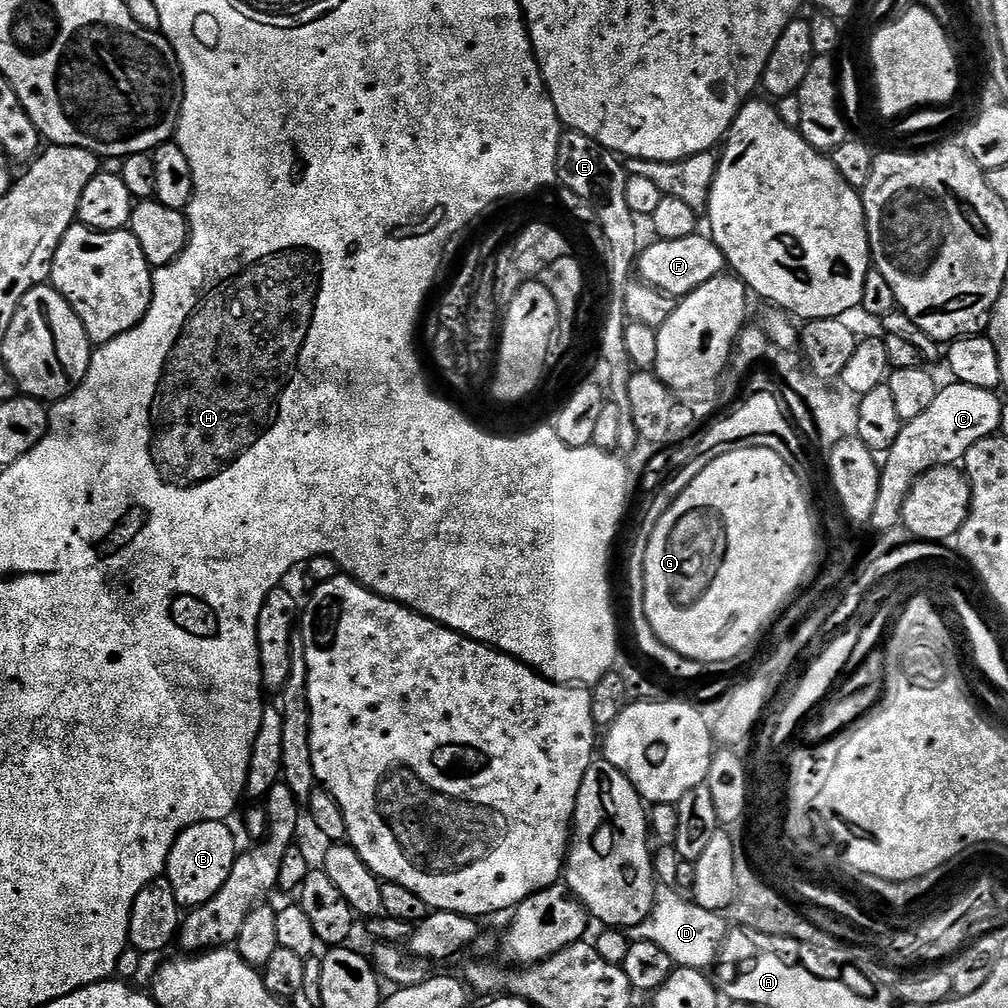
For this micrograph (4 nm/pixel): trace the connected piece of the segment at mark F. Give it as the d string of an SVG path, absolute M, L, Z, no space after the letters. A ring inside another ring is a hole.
M697 234L677 240L653 239L651 243L648 249L645 247L639 253L638 276L644 283L654 286L666 296L689 296L695 288L725 271L726 261L722 250L707 235Z

